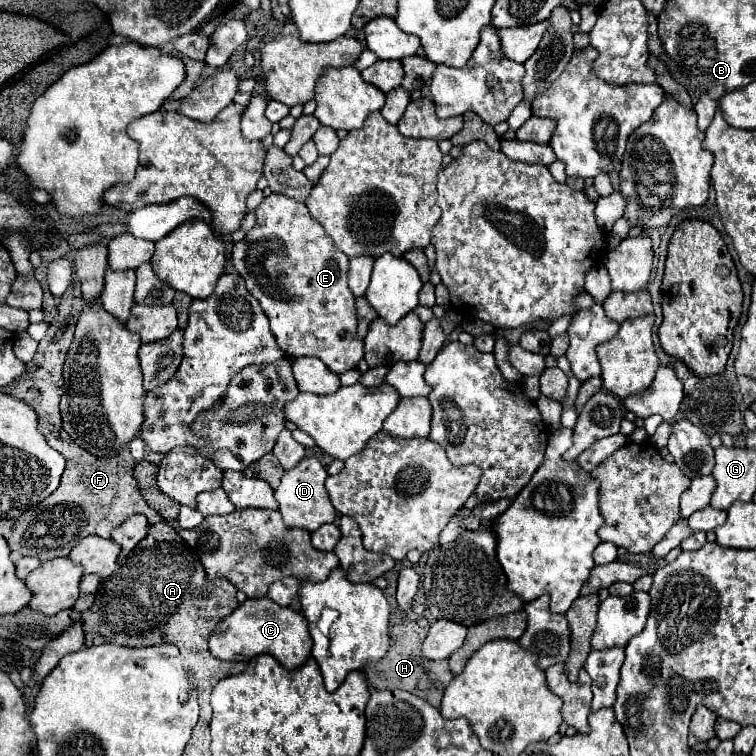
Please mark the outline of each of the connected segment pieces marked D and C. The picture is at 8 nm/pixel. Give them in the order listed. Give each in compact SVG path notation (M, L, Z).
M305 457L299 465L285 471L285 475L281 477L281 485L275 489L275 499L279 503L279 513L283 515L287 527L301 527L313 533L321 525L335 521L335 507L331 505L329 495L325 491L325 479L327 471L315 457Z
M269 597L247 599L231 615L223 617L215 631L209 635L209 651L221 661L249 661L261 653L269 653L287 669L301 667L313 649L313 639L307 629L307 621L299 611L281 607Z

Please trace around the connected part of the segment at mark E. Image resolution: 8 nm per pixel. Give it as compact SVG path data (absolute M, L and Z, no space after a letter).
M271 193L255 215L255 227L235 245L231 259L269 317L279 349L293 359L317 357L337 375L355 369L363 359L363 341L357 337L355 297L347 287L349 259L333 247L321 223L297 199Z

